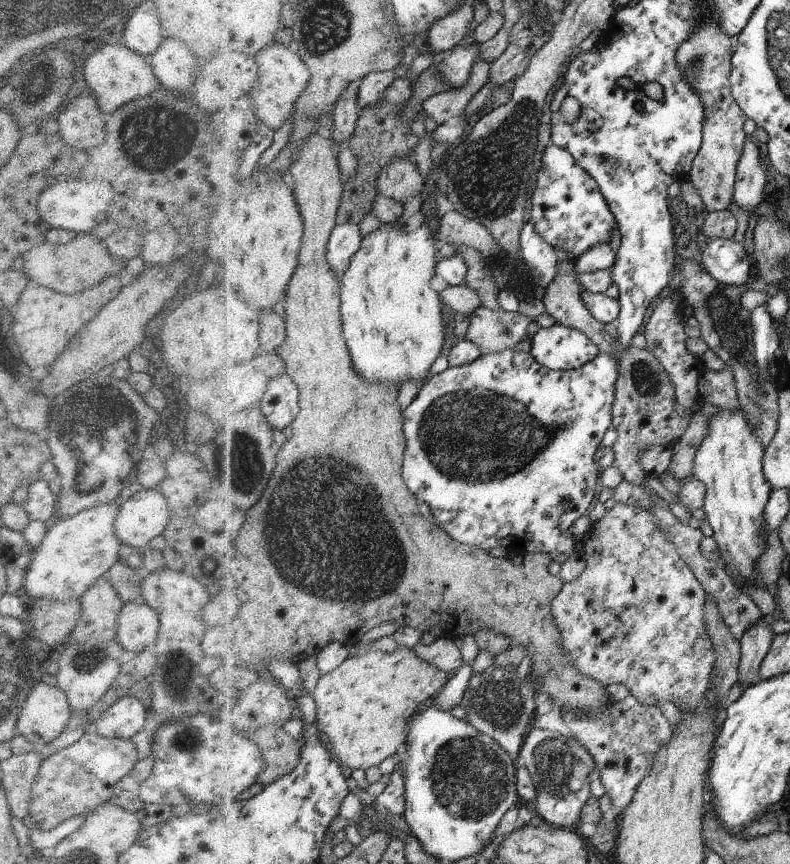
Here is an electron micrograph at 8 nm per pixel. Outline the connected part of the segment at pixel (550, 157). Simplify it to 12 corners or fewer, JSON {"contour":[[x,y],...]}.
{"contour":[[569,149],[544,150],[531,204],[539,235],[572,261],[617,219]]}

